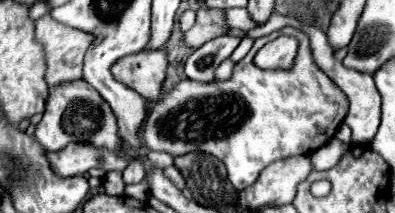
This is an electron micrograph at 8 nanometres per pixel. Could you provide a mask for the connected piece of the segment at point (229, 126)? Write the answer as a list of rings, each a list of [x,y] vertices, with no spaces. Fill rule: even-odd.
[[[284,27],[266,37],[256,39],[250,53],[234,65],[234,73],[228,81],[200,83],[200,81],[184,79],[170,93],[162,95],[156,103],[148,107],[148,119],[144,125],[142,139],[148,149],[166,151],[172,153],[174,157],[184,155],[188,151],[204,151],[218,157],[226,165],[228,179],[234,185],[234,189],[242,191],[248,185],[252,185],[258,179],[260,171],[270,163],[278,159],[286,159],[290,155],[310,155],[312,151],[326,145],[332,139],[334,129],[338,129],[340,123],[344,121],[346,113],[348,113],[348,99],[344,97],[344,93],[340,93],[340,89],[336,89],[336,85],[332,85],[332,81],[328,81],[326,73],[316,69],[316,63],[312,61],[308,37],[300,29]],[[278,35],[292,35],[300,41],[292,69],[264,71],[256,67],[254,55],[258,53],[258,49],[262,49],[268,41],[276,39]]]

